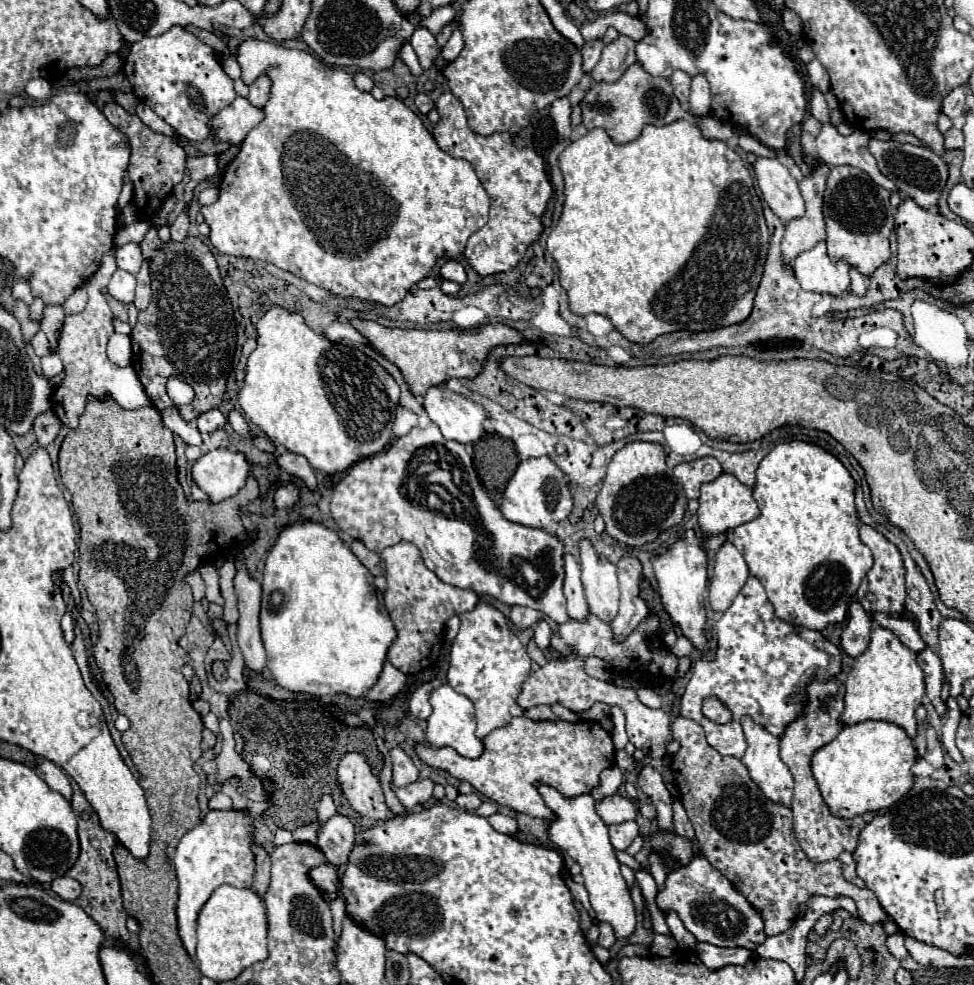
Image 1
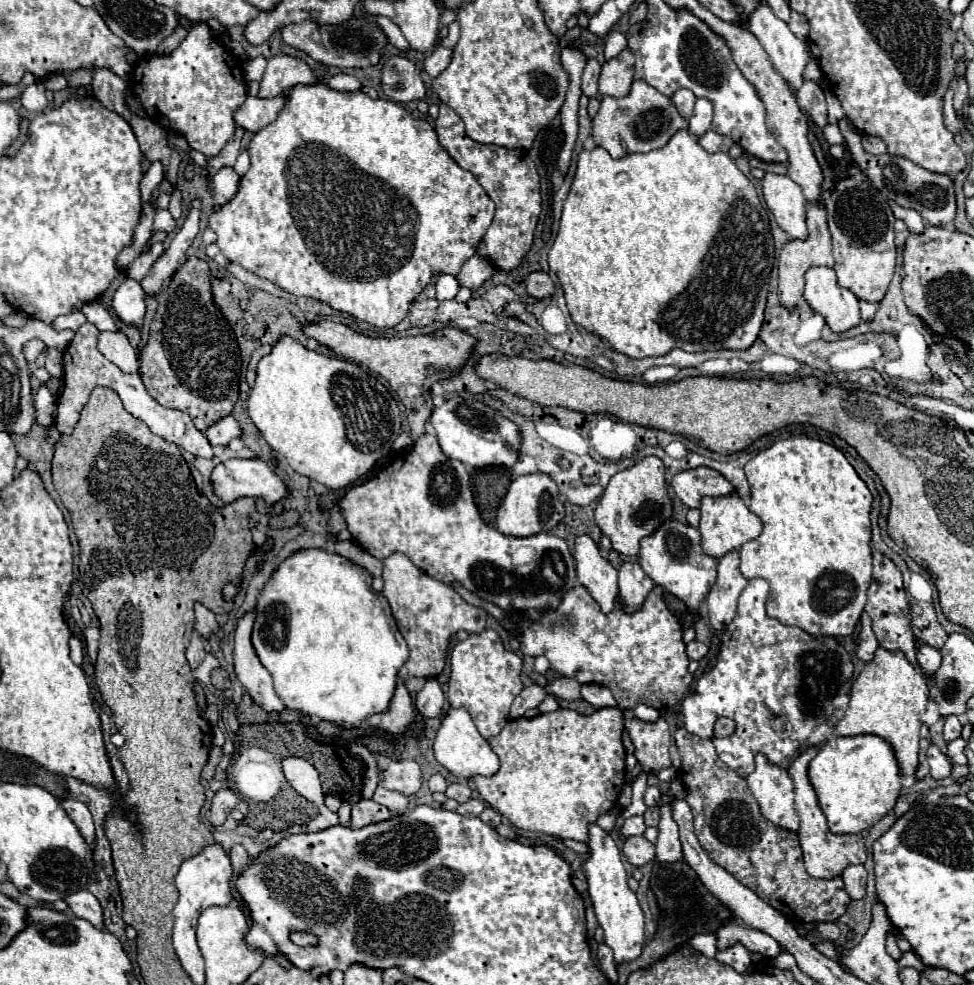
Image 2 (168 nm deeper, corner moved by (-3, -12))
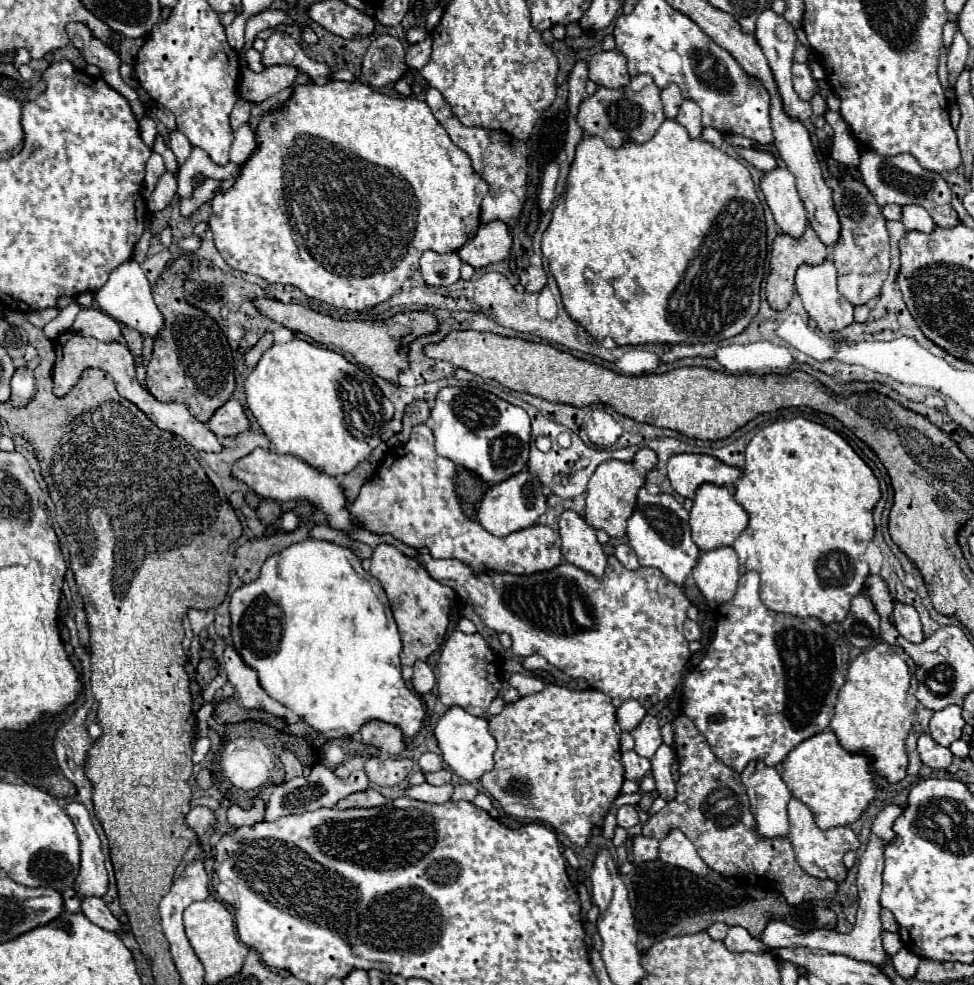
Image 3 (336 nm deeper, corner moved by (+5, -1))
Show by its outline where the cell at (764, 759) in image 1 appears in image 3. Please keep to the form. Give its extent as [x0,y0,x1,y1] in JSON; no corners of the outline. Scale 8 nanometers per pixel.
[740,762,792,838]

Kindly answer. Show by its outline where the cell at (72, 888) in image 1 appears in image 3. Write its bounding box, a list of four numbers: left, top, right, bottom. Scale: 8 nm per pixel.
[80,896,126,932]

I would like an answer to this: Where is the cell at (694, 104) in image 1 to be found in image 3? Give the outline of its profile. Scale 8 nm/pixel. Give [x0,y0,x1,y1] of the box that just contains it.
[676,100,702,138]

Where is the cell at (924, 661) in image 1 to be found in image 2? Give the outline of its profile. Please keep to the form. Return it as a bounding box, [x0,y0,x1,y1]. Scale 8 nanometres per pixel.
[916,645,940,677]

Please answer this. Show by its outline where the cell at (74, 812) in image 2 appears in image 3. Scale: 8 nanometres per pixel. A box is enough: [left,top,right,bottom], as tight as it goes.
[68,802,108,896]

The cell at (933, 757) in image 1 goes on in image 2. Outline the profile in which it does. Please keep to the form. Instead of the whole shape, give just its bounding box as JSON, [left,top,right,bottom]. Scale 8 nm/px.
[926,745,952,779]

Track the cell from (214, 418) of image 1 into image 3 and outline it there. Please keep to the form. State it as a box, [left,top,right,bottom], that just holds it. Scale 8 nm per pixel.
[206,398,248,438]

